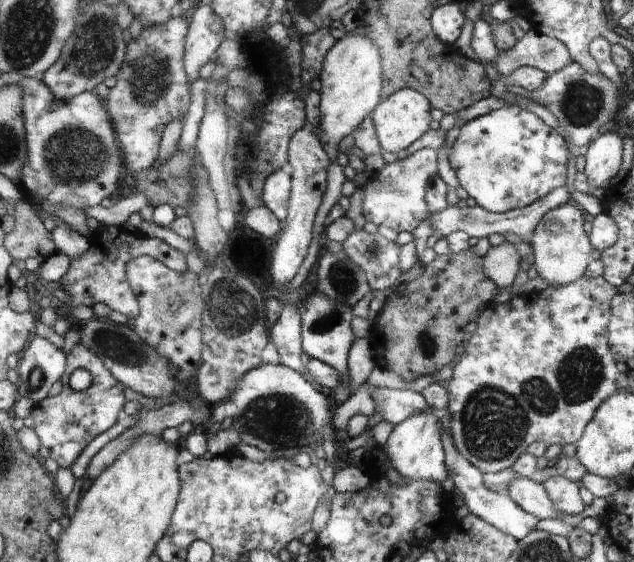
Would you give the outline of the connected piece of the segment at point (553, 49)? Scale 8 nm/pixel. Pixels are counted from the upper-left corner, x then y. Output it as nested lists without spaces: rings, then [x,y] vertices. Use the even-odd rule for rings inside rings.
[[[527,31],[511,51],[499,55],[497,67],[503,77],[509,77],[515,69],[523,65],[539,69],[545,75],[549,75],[561,71],[569,63],[573,61],[567,53],[567,47],[561,41],[537,35],[535,31]]]

